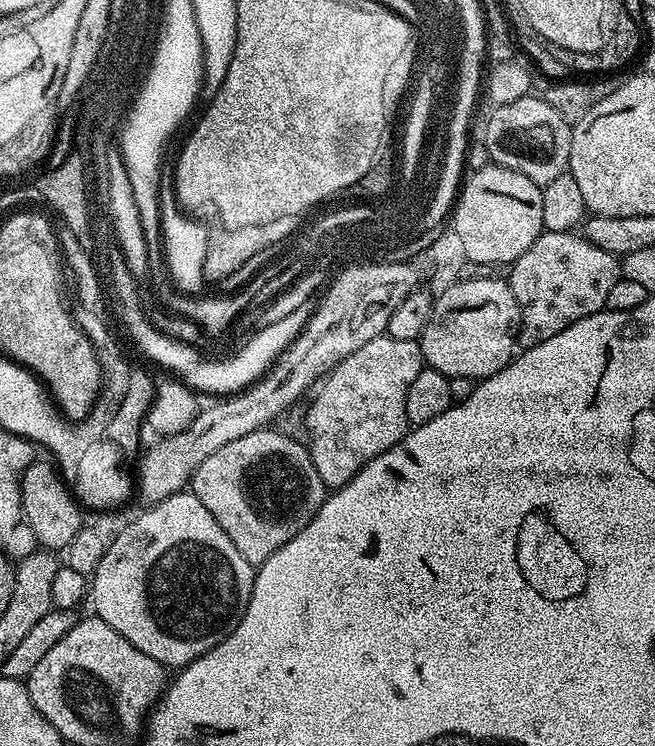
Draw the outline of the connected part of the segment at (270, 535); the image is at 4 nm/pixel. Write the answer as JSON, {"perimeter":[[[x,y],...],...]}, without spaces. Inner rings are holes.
{"perimeter":[[[269,426],[262,430],[254,430],[254,434],[246,434],[246,438],[234,438],[234,442],[226,442],[222,450],[214,450],[196,468],[190,481],[190,491],[214,514],[214,522],[226,530],[226,538],[238,546],[238,554],[246,558],[254,566],[262,565],[270,554],[274,554],[290,538],[294,538],[318,514],[324,505],[326,489],[318,470],[314,470],[314,462],[310,458],[307,447],[300,444],[292,436],[283,436]]]}

